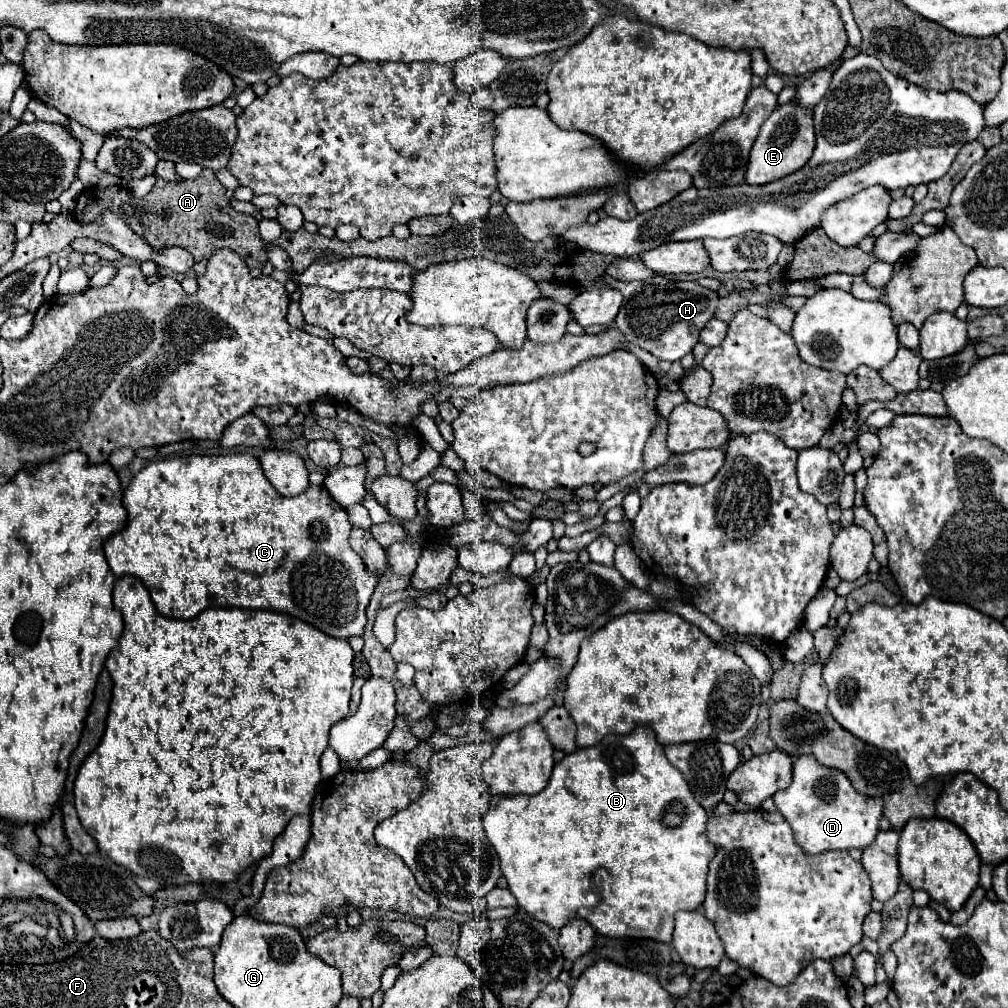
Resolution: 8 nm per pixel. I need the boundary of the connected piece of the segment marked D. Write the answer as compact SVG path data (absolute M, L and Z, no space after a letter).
M799 756L793 762L793 782L775 796L777 810L793 828L793 838L807 854L821 854L827 850L865 848L881 830L883 800L859 794L849 778L839 770L821 766L813 756Z

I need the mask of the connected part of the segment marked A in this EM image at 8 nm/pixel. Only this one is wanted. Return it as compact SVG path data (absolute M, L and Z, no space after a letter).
M205 170L195 180L183 182L165 182L163 178L157 178L151 192L143 198L133 198L127 188L117 186L85 188L77 198L73 216L77 222L91 222L103 210L119 214L119 218L123 218L131 226L131 230L143 236L153 248L181 246L189 250L195 258L197 276L205 272L205 264L217 248L235 250L249 268L263 268L263 264L267 262L267 252L257 230L257 220L251 214L235 212L229 206L225 188L209 170Z

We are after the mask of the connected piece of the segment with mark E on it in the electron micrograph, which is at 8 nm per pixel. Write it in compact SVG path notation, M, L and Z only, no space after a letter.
M795 102L779 106L761 126L757 140L753 142L749 164L745 172L745 182L749 184L767 184L777 178L785 178L807 164L815 148L815 130L813 118L807 110L799 108Z

